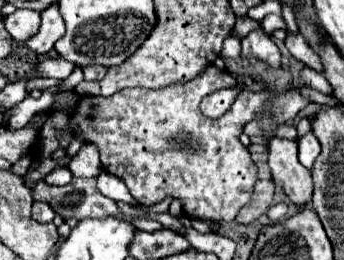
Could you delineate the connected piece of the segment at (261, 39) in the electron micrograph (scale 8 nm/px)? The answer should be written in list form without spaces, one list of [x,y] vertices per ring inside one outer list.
[[[254,29],[242,39],[242,57],[256,57],[268,67],[280,67],[280,51],[262,29]]]

